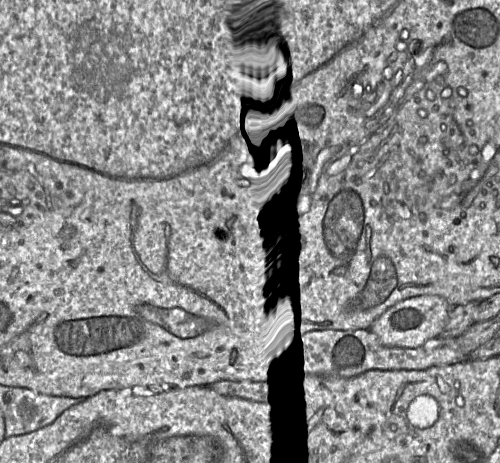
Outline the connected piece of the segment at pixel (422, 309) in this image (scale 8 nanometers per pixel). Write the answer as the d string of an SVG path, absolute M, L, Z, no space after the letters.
M420 295L405 299L388 308L371 325L369 331L372 332L378 341L387 347L417 348L427 341L440 336L449 319L451 307L448 302L437 295Z

